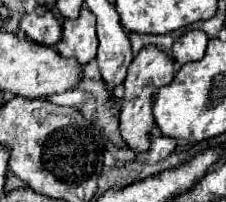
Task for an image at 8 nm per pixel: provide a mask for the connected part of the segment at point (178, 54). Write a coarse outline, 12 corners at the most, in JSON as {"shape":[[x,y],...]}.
{"shape":[[191,30],[175,40],[171,58],[177,66],[201,60],[207,34]]}

